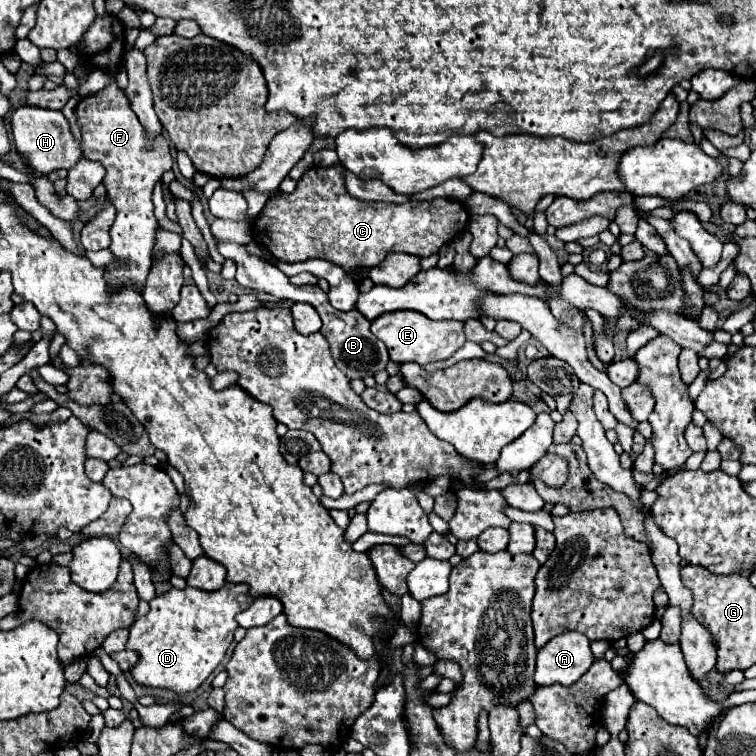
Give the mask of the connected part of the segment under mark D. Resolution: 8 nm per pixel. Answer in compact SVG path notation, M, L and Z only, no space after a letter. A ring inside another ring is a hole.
M225 583L217 591L201 589L169 589L167 593L153 599L147 615L135 619L129 629L127 649L139 653L137 667L131 669L133 677L141 685L165 687L175 693L195 691L223 661L233 633L239 627L235 615L245 611L253 603L249 585Z

